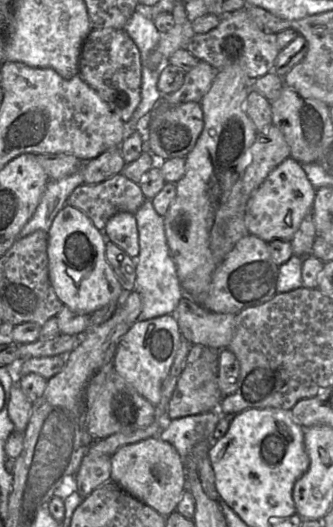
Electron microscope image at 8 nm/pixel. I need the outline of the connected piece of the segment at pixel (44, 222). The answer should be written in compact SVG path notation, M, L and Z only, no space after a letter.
M81 169L62 179L50 180L34 214L18 233L17 239L38 230L48 232L58 212L66 206L70 194L82 184L84 179Z

